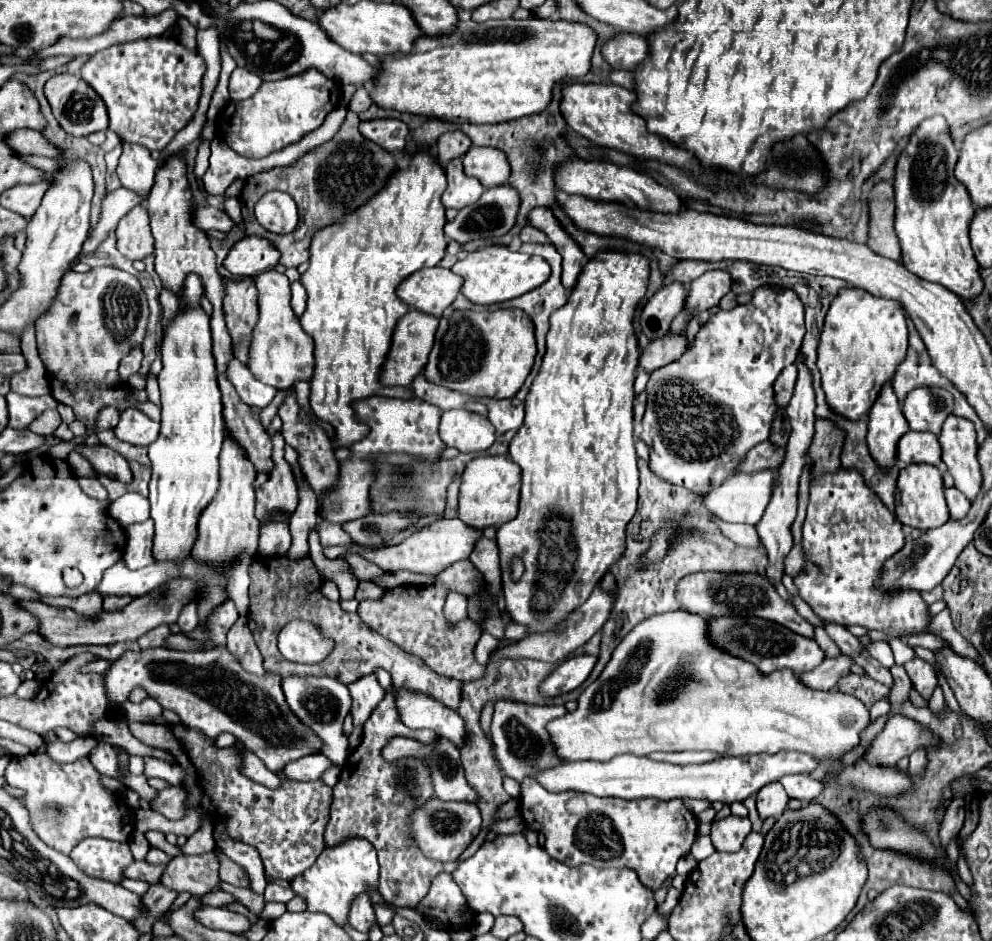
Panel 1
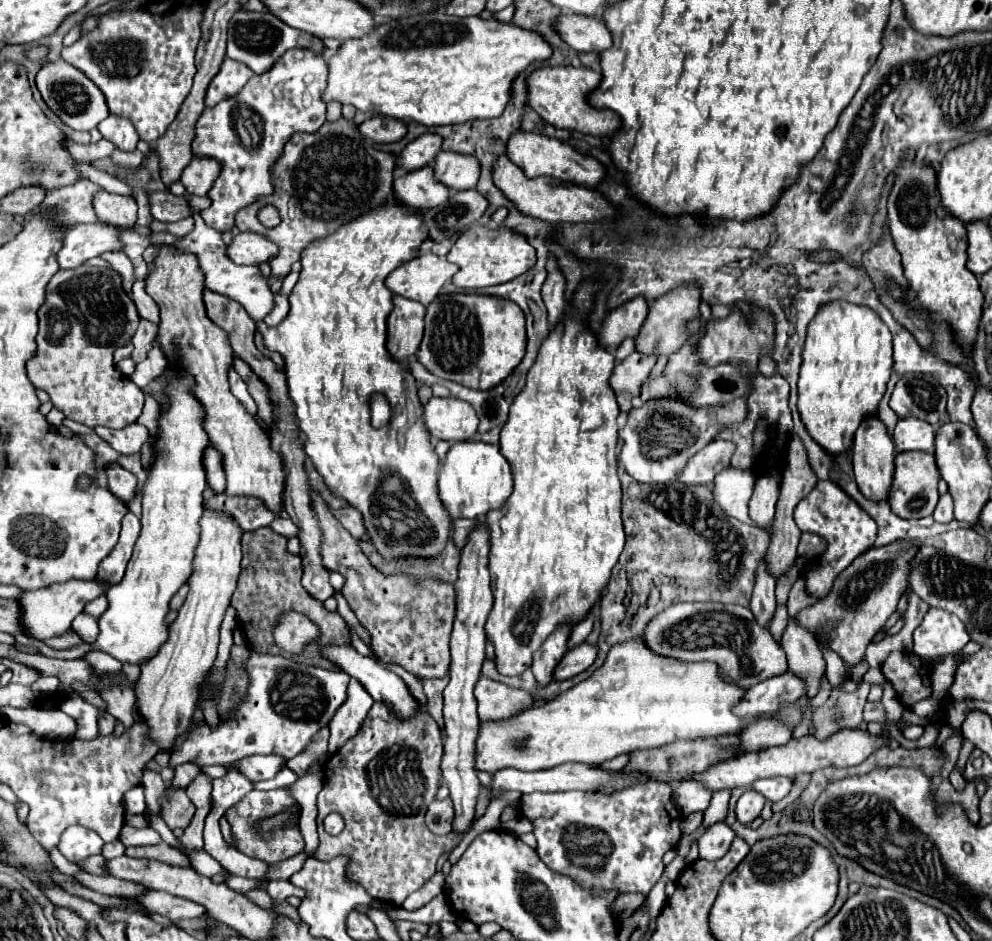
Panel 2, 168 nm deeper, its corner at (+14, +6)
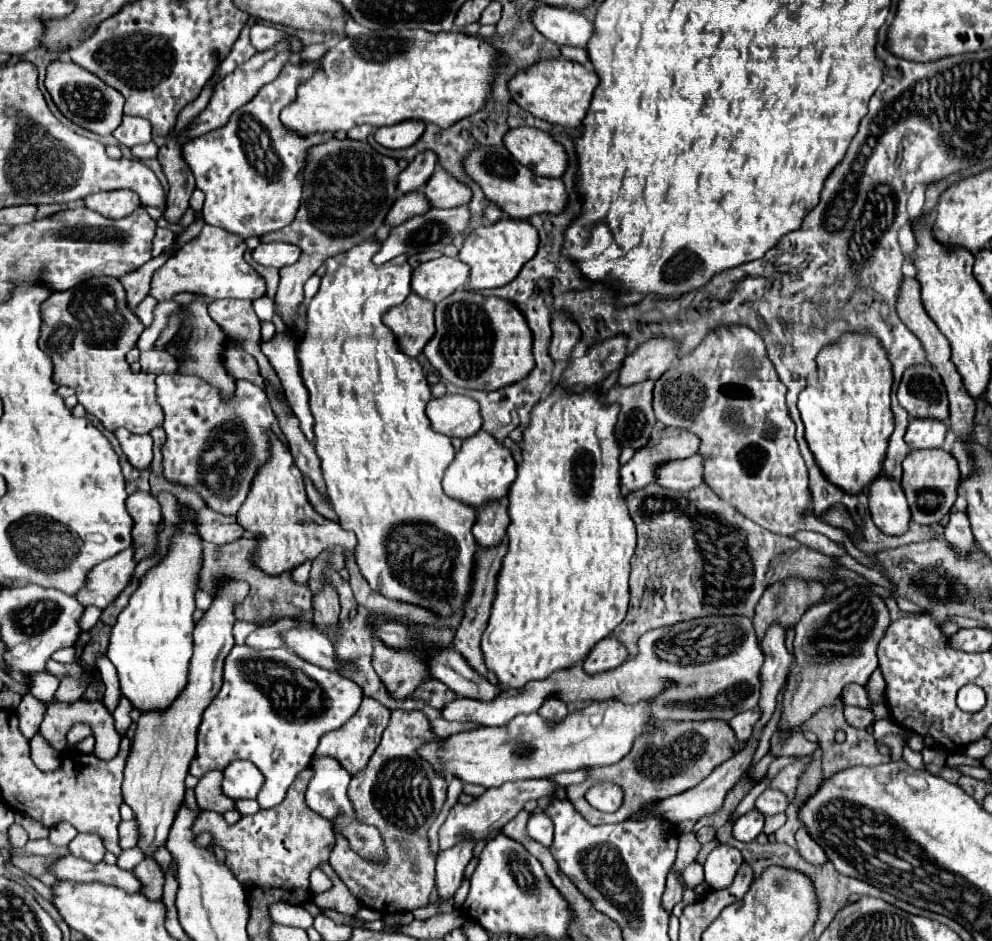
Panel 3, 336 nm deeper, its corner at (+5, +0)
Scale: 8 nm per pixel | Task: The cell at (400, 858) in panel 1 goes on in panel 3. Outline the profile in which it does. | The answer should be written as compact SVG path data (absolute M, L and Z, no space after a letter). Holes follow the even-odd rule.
M393 710L389 726L367 768L353 776L349 784L349 798L357 818L375 826L383 834L389 860L385 866L375 866L351 852L347 840L337 836L329 864L363 906L381 914L421 908L429 902L429 894L435 888L435 856L429 852L427 830L447 798L447 782L417 754L417 748L437 738L439 736L431 732L429 720L423 712Z

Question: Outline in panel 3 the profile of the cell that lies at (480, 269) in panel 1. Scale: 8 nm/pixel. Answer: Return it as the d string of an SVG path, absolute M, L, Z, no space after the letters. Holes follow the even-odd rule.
M503 218L491 226L479 226L471 230L467 240L463 242L463 248L459 250L459 260L471 266L469 284L473 290L497 288L515 280L523 264L535 256L537 246L539 246L537 230L527 220Z

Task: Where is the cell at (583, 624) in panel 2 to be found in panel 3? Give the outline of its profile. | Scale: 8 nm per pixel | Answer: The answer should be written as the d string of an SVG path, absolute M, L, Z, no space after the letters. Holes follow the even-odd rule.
M707 616L707 618L699 618L699 620L689 620L689 622L679 622L675 626L669 626L669 628L657 628L657 630L651 630L647 632L645 636L641 636L639 640L639 654L627 662L623 662L621 666L617 666L615 670L607 670L607 672L601 672L601 674L587 674L583 672L581 664L569 668L569 670L561 670L561 672L555 672L551 674L549 678L545 680L535 680L535 682L529 682L525 684L523 688L505 688L497 698L493 698L491 702L481 702L481 700L469 700L469 698L455 698L453 702L445 704L445 708L441 710L441 716L449 722L473 722L473 724L481 724L481 726L503 726L507 724L511 718L515 718L517 714L529 714L529 712L537 712L541 708L541 704L549 698L549 696L555 696L563 702L585 702L585 700L591 700L591 702L603 702L603 700L621 700L623 704L637 704L641 700L651 700L651 716L657 718L657 720L725 720L729 722L733 716L737 716L739 712L745 712L745 710L751 710L757 706L757 700L759 700L759 670L761 670L761 664L763 664L763 654L759 650L759 644L757 644L757 636L755 636L755 630L753 630L753 622L747 618L747 616Z

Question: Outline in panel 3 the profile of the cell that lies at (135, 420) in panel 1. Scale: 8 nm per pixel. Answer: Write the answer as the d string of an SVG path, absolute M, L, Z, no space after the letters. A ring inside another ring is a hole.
M119 428L115 432L117 440L121 442L121 448L125 452L125 456L129 458L131 466L135 466L135 470L147 470L151 460L153 460L153 452L151 452L151 446L153 446L153 440L149 434L131 434L127 432L125 428Z

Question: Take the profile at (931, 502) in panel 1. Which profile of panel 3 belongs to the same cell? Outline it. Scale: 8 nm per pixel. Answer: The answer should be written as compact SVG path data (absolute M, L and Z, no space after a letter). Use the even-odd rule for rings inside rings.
M929 448L929 450L913 450L903 460L903 492L907 496L913 522L929 526L941 522L949 510L955 504L957 488L961 482L957 460L951 452L945 452L943 448Z

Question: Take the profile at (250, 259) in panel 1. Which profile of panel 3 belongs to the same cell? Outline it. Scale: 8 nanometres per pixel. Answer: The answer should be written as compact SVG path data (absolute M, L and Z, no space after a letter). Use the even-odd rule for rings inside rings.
M271 242L271 244L261 244L253 250L253 260L263 264L263 266L273 266L273 268L283 268L291 266L299 260L301 248L295 244L285 244L285 242Z

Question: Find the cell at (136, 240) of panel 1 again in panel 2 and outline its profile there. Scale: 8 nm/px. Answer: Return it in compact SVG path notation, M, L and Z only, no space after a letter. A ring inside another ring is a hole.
M100 190L94 198L94 210L100 222L128 230L136 224L136 200L132 196L110 194Z

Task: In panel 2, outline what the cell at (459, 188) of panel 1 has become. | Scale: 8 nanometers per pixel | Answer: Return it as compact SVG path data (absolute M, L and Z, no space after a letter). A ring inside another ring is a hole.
M424 166L394 180L394 196L406 206L418 206L422 210L440 206L450 198L450 192L448 186L436 182L432 166Z

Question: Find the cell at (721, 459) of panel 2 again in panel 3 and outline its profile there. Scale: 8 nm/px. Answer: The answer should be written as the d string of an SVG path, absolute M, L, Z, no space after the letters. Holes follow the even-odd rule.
M695 454L685 460L671 460L657 468L655 484L675 492L697 488L703 482L703 456Z

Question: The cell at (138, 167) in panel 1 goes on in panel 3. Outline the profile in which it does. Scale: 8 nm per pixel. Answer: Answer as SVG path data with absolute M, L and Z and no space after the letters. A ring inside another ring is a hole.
M123 116L123 122L113 132L113 136L119 140L119 144L125 144L125 146L147 144L147 142L151 142L151 124L145 118Z

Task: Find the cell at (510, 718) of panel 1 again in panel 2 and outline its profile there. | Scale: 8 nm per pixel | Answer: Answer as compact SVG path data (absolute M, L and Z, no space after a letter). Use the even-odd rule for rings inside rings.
M480 676L474 688L478 700L480 722L500 722L504 718L514 718L516 714L534 706L530 692L520 688L510 688L502 682Z

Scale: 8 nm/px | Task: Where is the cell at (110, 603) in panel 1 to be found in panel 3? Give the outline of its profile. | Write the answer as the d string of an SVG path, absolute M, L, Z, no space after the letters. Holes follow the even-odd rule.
M87 606L85 612L81 614L81 624L79 624L79 628L81 628L81 630L89 630L89 628L93 628L93 626L97 624L99 616L101 616L101 610L99 610L99 608Z

